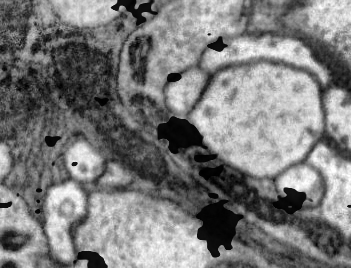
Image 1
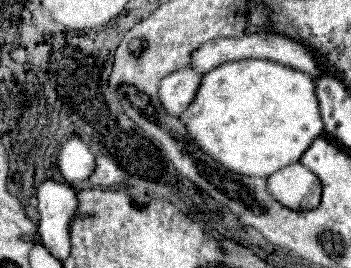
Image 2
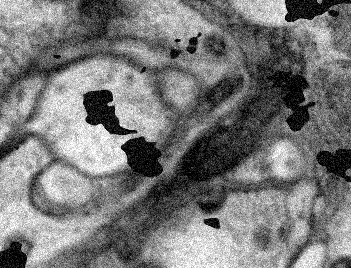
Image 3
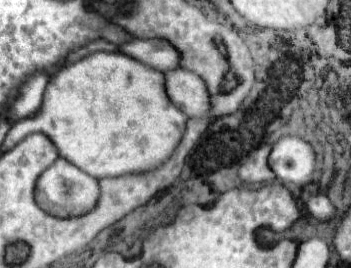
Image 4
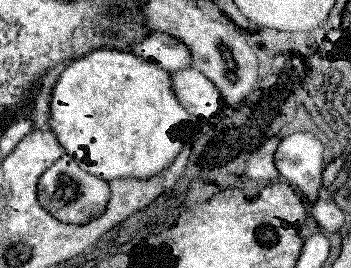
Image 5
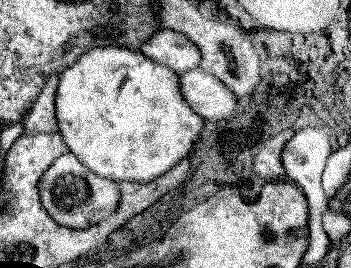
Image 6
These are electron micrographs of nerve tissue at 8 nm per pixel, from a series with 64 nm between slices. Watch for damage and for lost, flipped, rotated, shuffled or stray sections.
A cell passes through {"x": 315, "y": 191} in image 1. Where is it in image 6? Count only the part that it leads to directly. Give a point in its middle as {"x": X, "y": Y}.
{"x": 57, "y": 188}

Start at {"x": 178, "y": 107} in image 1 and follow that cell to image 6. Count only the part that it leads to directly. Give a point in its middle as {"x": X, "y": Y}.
{"x": 208, "y": 98}

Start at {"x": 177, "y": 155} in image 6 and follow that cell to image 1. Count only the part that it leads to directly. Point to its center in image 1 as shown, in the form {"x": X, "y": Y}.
{"x": 260, "y": 119}

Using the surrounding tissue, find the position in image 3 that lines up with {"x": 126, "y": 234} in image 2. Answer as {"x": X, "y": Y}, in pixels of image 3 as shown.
{"x": 224, "y": 234}

